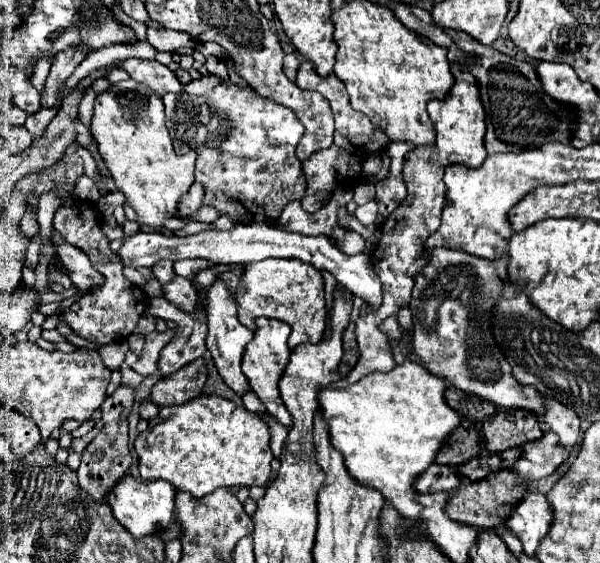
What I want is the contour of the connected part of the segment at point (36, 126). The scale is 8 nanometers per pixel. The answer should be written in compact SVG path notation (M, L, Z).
M41 107L35 115L27 117L27 131L33 135L33 139L39 139L39 135L45 131L47 123L55 117L57 107Z

